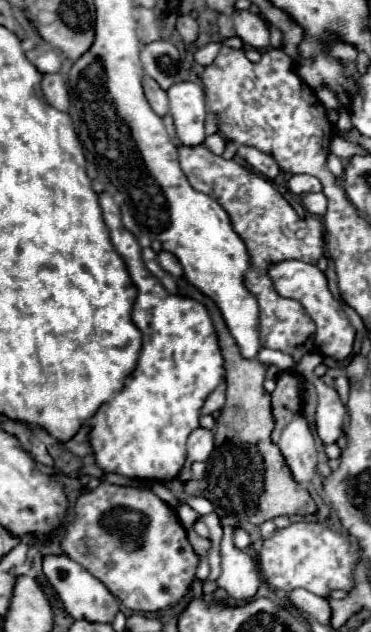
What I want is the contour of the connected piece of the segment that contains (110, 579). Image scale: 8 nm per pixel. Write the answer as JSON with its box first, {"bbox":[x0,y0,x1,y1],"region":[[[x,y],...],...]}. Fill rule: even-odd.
{"bbox":[61,482,199,612],"region":[[[101,482],[93,492],[81,494],[73,504],[73,520],[61,526],[61,550],[67,558],[79,562],[95,578],[99,578],[109,592],[133,612],[159,612],[171,610],[189,596],[195,582],[195,570],[199,556],[189,544],[187,532],[179,522],[179,516],[163,500],[147,490],[133,486],[113,486]]]}

